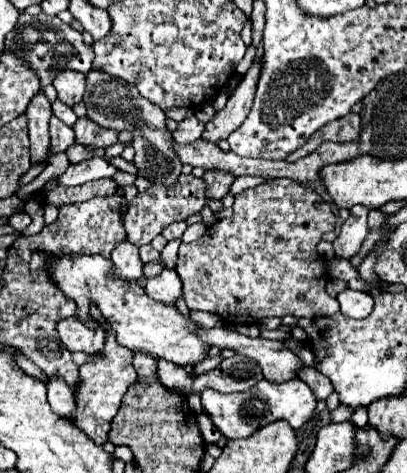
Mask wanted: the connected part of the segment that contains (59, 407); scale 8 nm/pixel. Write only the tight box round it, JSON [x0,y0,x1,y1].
[47,377,75,421]

